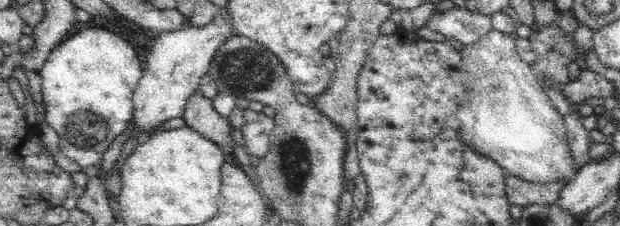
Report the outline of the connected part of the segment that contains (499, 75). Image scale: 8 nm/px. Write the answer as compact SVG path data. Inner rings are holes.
M492 29L481 36L479 42L464 45L460 55L463 69L469 78L466 82L469 102L459 106L455 112L455 118L461 122L461 128L459 128L461 140L481 156L488 156L499 163L506 175L513 175L529 182L555 182L561 178L571 180L575 172L571 167L564 118L557 113L551 100L544 93L530 65L523 62L515 50L513 38L509 34Z

